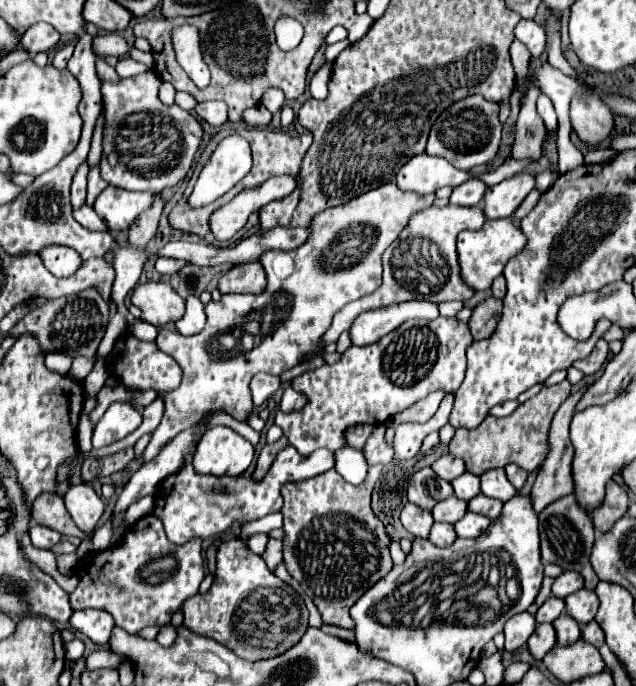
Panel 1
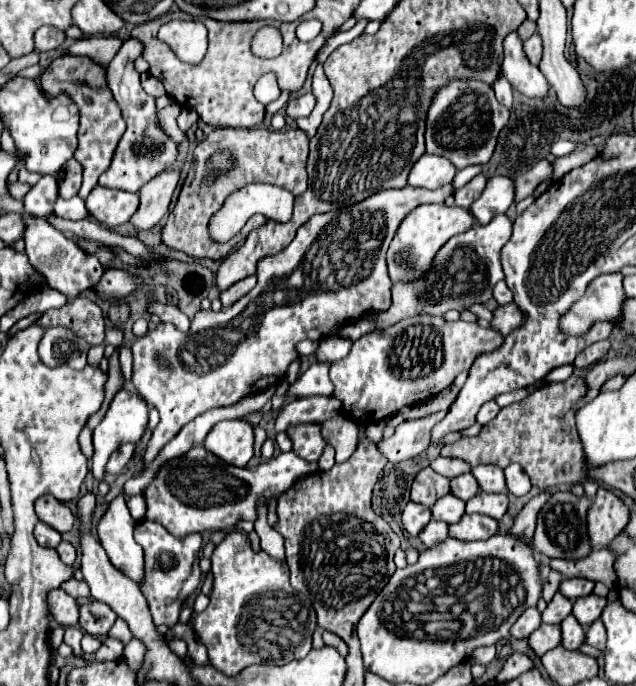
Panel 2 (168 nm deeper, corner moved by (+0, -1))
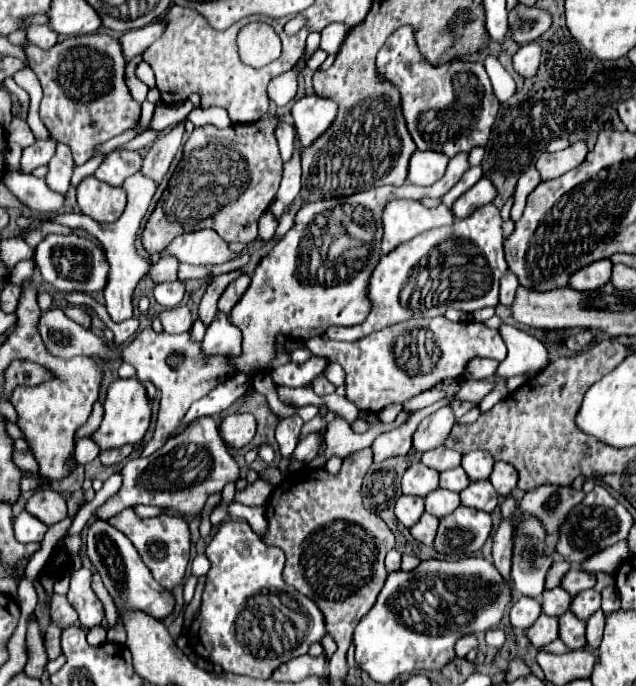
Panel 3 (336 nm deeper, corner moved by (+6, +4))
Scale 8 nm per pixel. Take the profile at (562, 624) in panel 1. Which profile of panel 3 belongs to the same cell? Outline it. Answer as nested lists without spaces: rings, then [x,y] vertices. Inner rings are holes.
[[[566,611],[560,617],[560,639],[564,641],[564,645],[570,651],[582,649],[586,645],[584,631],[586,631],[586,623],[582,619],[578,619],[572,611]]]

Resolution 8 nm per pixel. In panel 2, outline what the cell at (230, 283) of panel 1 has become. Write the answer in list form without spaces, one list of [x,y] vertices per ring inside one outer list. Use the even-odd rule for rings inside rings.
[[[248,276],[246,280],[238,280],[236,284],[232,284],[230,288],[226,288],[222,294],[220,294],[220,302],[222,306],[228,306],[228,304],[234,304],[236,300],[240,300],[240,296],[244,296],[248,290],[252,290],[256,286],[256,276]]]

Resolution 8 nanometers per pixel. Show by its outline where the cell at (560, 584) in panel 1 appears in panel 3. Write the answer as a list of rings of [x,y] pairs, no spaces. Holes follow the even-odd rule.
[[[572,567],[566,575],[564,575],[564,579],[562,579],[562,587],[574,597],[574,595],[578,595],[580,591],[584,591],[584,589],[592,589],[596,585],[596,575],[594,573],[588,573],[588,571],[584,571],[584,569],[580,569],[580,567]]]

